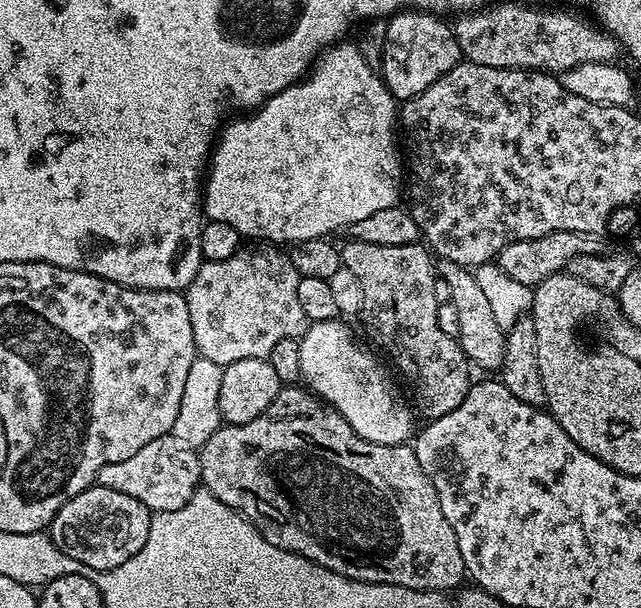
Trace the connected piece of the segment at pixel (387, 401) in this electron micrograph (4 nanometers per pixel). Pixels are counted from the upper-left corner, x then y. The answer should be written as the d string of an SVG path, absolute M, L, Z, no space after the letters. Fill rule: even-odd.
M343 319L327 320L317 324L309 323L303 336L300 337L302 350L302 380L311 391L315 392L324 403L331 406L359 436L366 438L366 442L378 442L382 446L408 444L413 439L412 416L414 408L406 399L405 393L396 389L397 381L387 367L383 368L362 345L356 341L356 336L347 328Z

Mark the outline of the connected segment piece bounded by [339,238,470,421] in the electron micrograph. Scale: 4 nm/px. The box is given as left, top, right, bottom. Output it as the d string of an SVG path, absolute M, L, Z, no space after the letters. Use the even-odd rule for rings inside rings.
M345 240L345 244L339 245L340 262L343 267L354 270L358 282L362 282L364 309L359 319L364 320L369 338L392 359L391 367L398 376L400 371L401 381L408 383L411 403L419 415L420 412L424 415L425 421L450 414L468 393L470 361L460 349L459 339L442 334L442 326L438 326L440 304L434 300L438 268L433 253L420 242L406 246L374 246L374 242Z

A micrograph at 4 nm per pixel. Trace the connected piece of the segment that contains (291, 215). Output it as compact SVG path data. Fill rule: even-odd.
M337 42L331 48L324 49L316 57L316 63L303 78L291 84L286 90L274 94L265 104L255 109L245 120L236 120L233 124L225 123L218 136L218 143L210 156L210 171L202 184L202 212L208 220L226 222L234 226L242 238L252 242L271 242L276 246L291 246L306 242L310 238L328 238L339 228L351 229L354 222L374 214L377 210L397 207L402 200L402 156L396 153L398 148L398 104L388 93L382 76L377 69L366 66L359 47L355 43Z

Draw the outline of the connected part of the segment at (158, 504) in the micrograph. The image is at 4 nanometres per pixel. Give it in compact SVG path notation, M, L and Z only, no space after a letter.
M171 434L162 438L154 438L154 442L146 442L138 454L130 454L122 462L110 462L102 466L96 475L96 484L101 488L118 490L122 494L130 494L130 498L138 498L148 511L183 512L201 487L200 457L197 449L190 444L178 442Z

